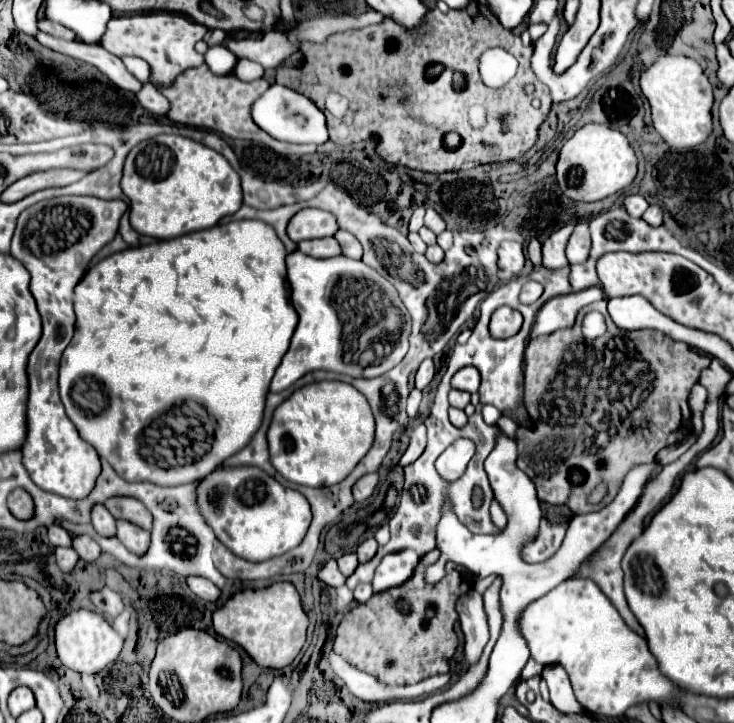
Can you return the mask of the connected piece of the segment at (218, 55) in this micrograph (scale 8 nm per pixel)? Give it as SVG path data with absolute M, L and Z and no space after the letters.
M226 46L208 48L208 52L204 54L204 60L206 60L206 66L216 74L230 74L238 62L238 58Z

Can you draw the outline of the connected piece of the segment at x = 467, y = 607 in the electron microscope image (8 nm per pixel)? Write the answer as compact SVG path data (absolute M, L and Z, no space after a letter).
M470 590L456 602L456 612L466 638L466 660L474 664L488 642L488 618L484 614L482 596L476 590Z

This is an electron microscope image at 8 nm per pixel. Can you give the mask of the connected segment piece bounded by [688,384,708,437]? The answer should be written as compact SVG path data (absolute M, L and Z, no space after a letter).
M696 384L692 388L692 392L690 392L690 398L688 398L692 415L692 432L695 432L696 437L702 433L702 410L704 410L704 404L706 404L706 396L708 396L708 392L704 390L704 386Z

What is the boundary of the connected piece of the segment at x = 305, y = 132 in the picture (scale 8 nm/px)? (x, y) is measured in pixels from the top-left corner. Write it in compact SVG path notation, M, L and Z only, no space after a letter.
M272 84L252 106L252 118L254 122L268 132L272 138L282 140L282 142L292 142L292 144L324 144L328 140L328 130L326 130L326 118L324 114L316 108L312 100L306 96L280 86Z

